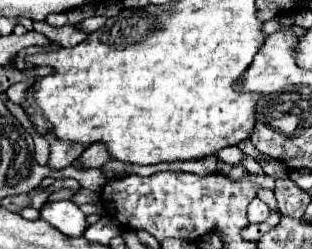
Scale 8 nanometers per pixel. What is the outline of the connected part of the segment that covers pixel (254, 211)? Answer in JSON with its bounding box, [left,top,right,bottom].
[248,198,270,222]

